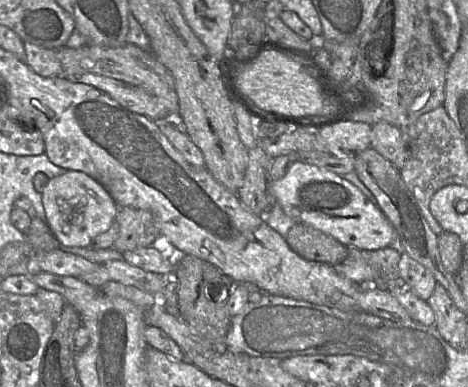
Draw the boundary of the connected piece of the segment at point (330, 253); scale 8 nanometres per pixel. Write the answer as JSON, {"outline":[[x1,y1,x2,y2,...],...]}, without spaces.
{"outline":[[302,222,294,223,285,240,295,253,309,261,335,266,349,256,347,246]]}

